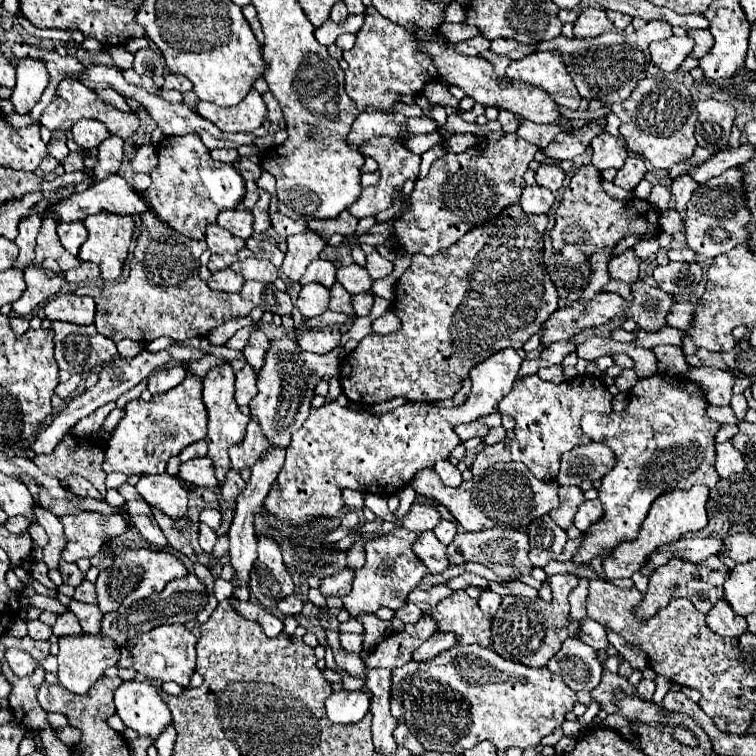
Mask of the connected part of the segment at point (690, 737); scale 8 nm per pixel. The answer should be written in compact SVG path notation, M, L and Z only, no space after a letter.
M681 725L674 726L673 736L681 744L688 745L688 747L698 747L698 739L696 735Z

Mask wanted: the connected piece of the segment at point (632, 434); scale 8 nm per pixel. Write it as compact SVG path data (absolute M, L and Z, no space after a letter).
M652 375L648 379L640 379L628 397L628 407L622 413L584 413L580 421L580 429L584 435L588 435L592 441L606 443L614 455L616 455L616 465L612 471L608 471L602 477L602 485L598 489L598 499L604 507L602 517L592 523L592 527L586 531L582 545L572 557L572 563L576 567L590 567L590 561L600 557L602 553L608 553L616 549L618 545L626 541L634 541L638 537L640 525L648 515L650 505L664 493L676 491L676 489L690 489L694 485L706 485L712 489L720 475L714 467L714 447L716 447L716 433L720 429L720 423L708 419L704 415L706 399L700 387L696 383L680 379L680 377L668 377L668 375Z

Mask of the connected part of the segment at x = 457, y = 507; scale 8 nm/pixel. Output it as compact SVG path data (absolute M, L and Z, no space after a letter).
M504 463L500 471L492 469L490 473L478 475L472 481L464 481L456 489L446 487L434 469L416 475L410 485L418 495L444 505L464 527L464 531L480 531L488 527L526 531L532 519L538 519L558 507L558 483L536 479L528 467L524 467L524 463Z

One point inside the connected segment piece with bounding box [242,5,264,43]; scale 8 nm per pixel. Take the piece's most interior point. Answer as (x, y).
(249, 12)

